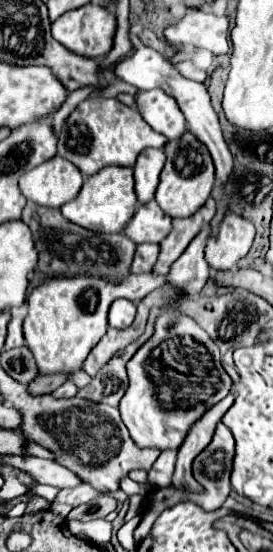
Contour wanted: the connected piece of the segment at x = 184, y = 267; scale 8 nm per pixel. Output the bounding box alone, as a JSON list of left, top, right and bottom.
[167,226,211,298]

